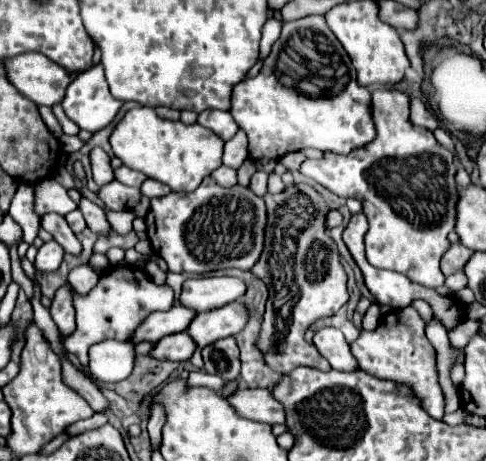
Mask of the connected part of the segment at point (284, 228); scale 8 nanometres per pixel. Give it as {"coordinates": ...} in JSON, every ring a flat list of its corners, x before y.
{"coordinates":[[295,184,281,194,267,194,265,204,269,214,265,248,251,270,269,288,257,348,265,354,265,364,279,374,289,374,299,366,327,372,331,370,329,362,319,354,315,344,305,342,303,334,313,322,333,316,349,300,347,274,339,264,337,246,325,228,329,206,307,184]]}

